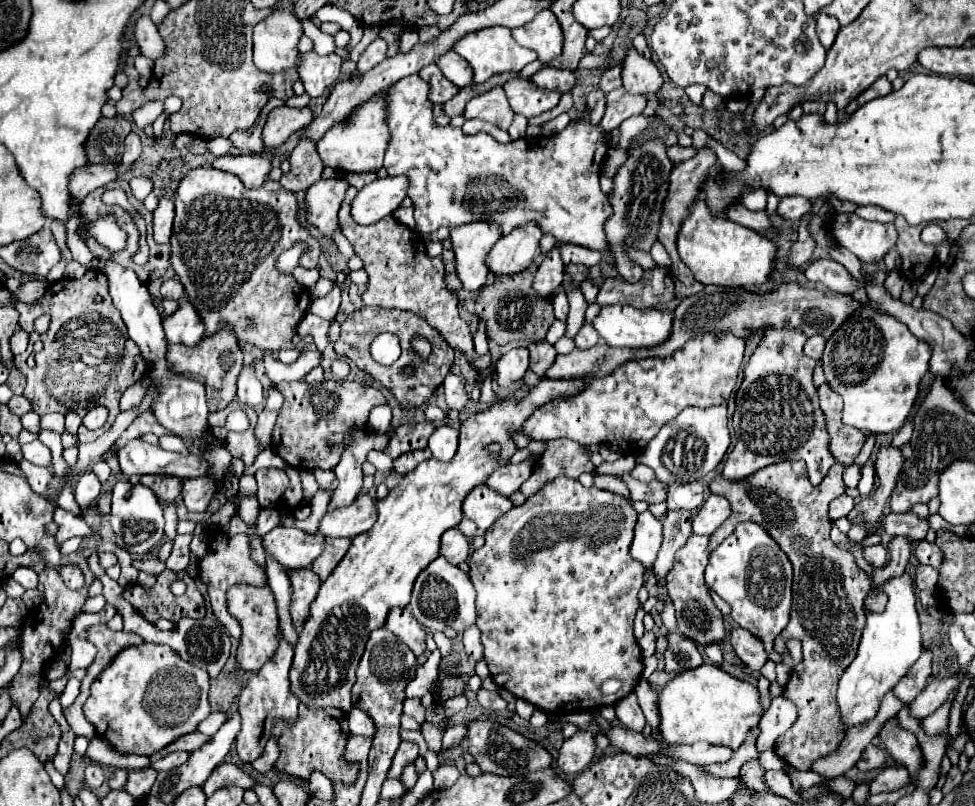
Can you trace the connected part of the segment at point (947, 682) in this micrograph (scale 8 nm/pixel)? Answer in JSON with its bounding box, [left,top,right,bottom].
[909,675,959,719]

